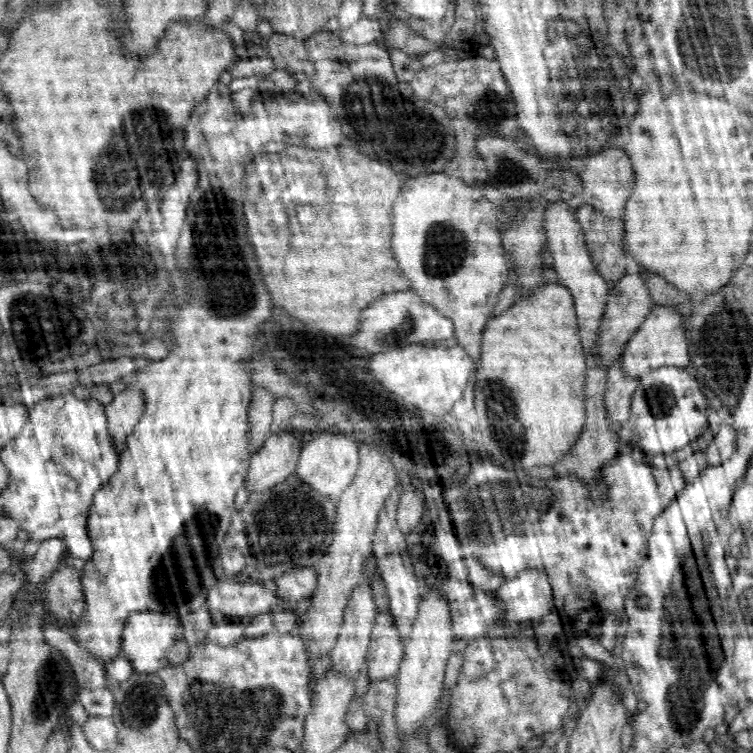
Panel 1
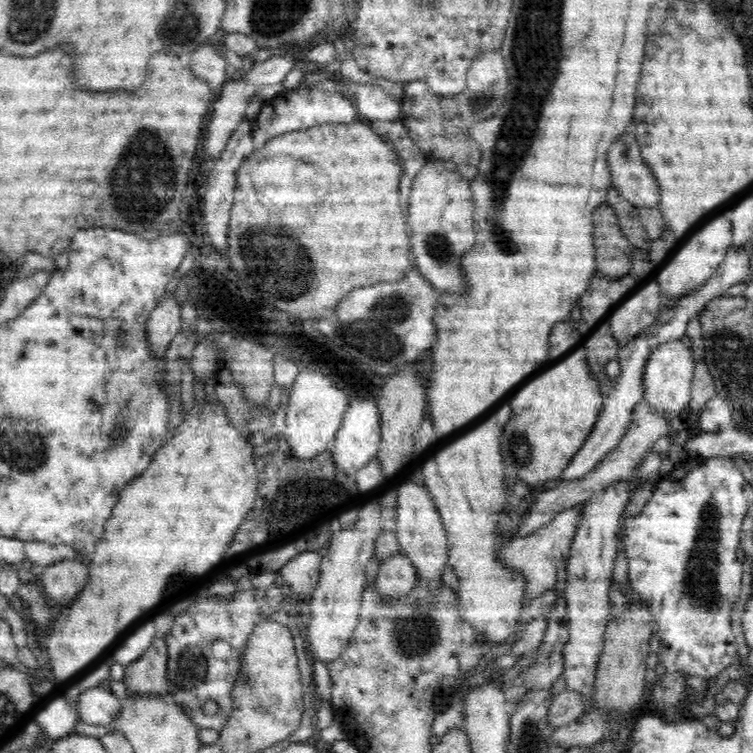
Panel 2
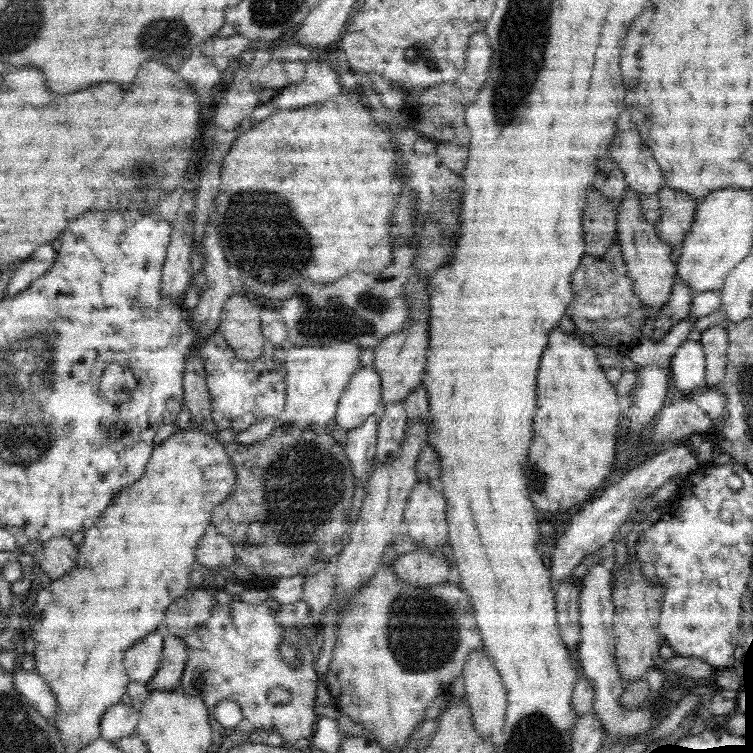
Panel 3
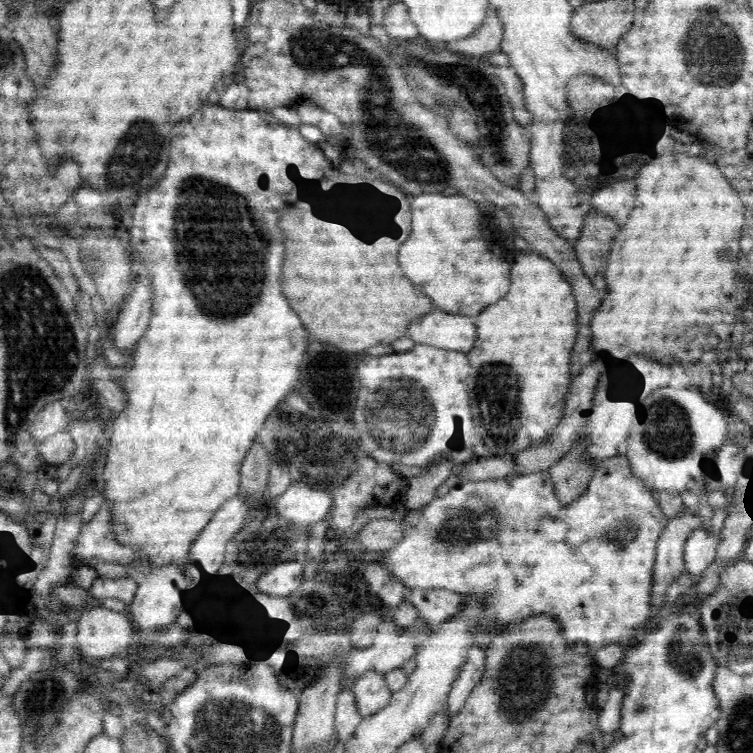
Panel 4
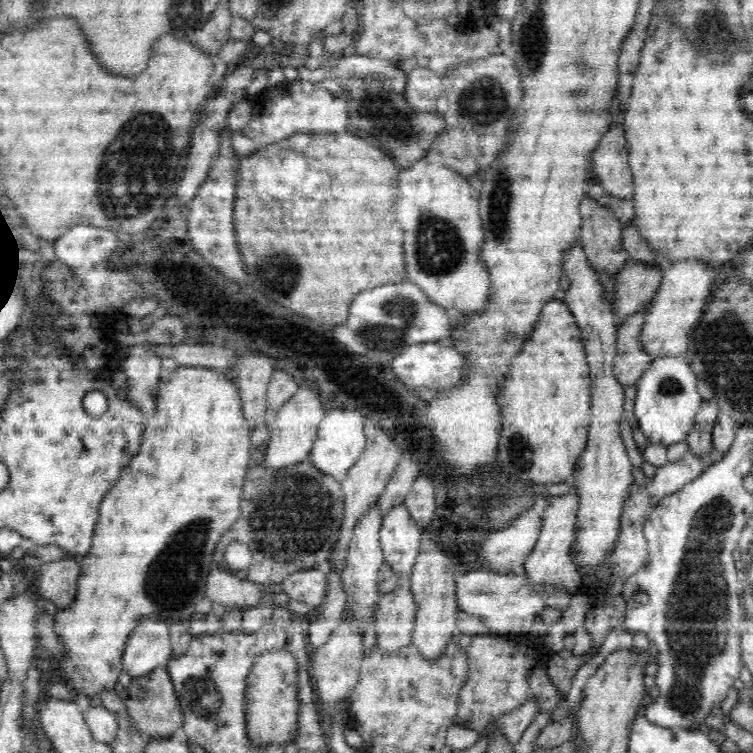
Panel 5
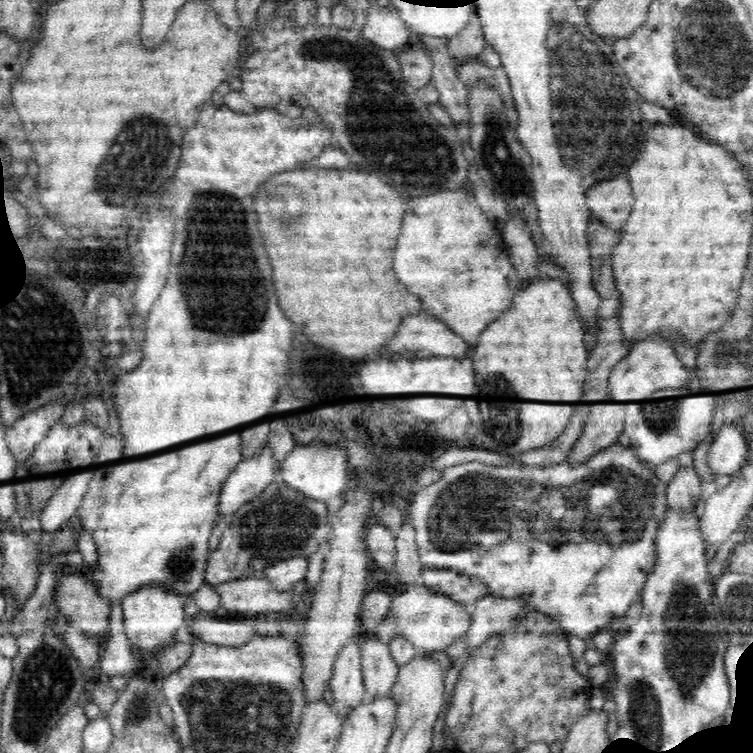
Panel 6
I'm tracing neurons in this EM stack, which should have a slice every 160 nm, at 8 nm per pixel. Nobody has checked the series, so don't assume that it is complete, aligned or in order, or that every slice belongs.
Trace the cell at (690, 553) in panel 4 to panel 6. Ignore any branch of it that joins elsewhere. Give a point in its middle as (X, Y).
(724, 512)

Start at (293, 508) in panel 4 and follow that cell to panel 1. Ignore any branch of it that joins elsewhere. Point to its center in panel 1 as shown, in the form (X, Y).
(329, 463)

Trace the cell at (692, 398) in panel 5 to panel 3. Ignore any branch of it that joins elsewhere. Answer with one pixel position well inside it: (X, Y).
(688, 367)

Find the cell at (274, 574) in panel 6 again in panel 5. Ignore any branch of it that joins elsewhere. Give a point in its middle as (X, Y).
(310, 586)

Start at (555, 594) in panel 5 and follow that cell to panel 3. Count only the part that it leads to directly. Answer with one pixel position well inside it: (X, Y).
(595, 526)

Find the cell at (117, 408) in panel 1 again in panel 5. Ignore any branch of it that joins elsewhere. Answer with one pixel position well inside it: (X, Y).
(143, 368)

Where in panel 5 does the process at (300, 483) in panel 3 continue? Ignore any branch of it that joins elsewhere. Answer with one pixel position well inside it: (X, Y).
(309, 503)

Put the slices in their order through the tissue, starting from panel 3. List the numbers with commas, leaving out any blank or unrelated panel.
3, 2, 5, 1, 6, 4

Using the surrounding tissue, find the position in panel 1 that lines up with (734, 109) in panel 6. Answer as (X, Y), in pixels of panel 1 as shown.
(733, 103)

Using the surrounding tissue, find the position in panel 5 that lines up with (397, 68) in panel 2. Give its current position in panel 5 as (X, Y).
(392, 61)

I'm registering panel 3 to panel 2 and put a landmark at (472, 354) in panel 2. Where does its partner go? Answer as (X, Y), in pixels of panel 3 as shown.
(465, 344)

